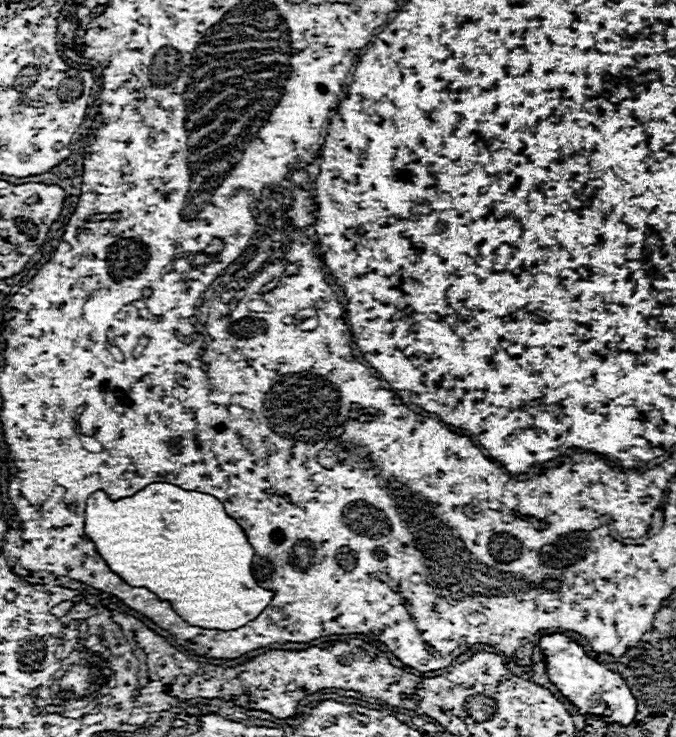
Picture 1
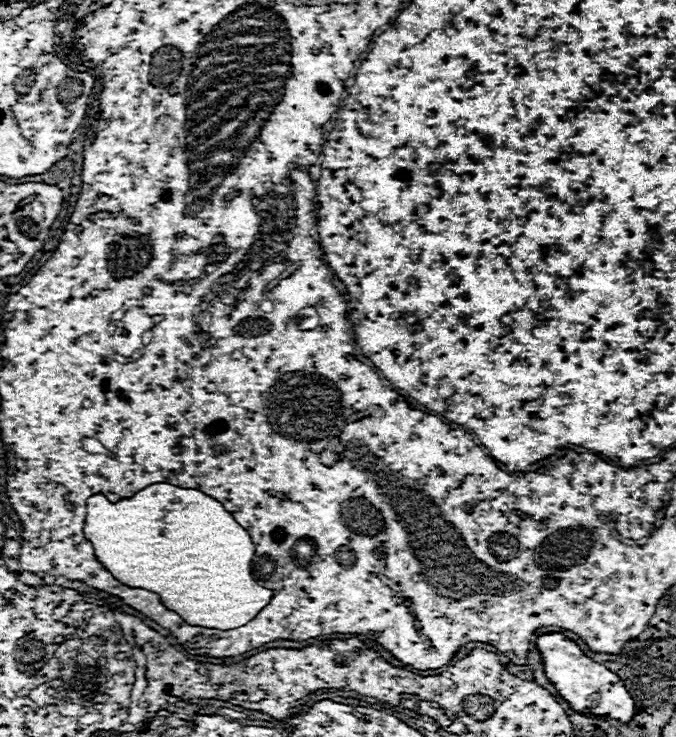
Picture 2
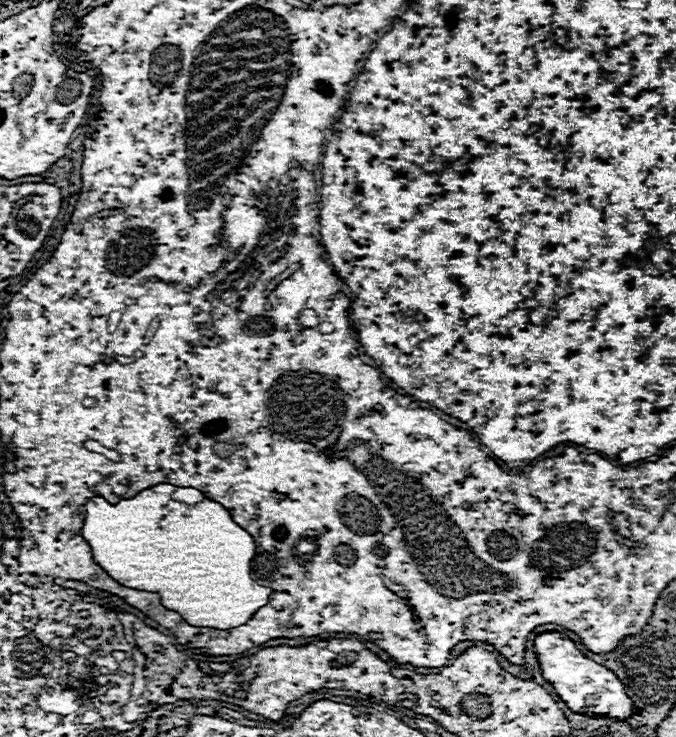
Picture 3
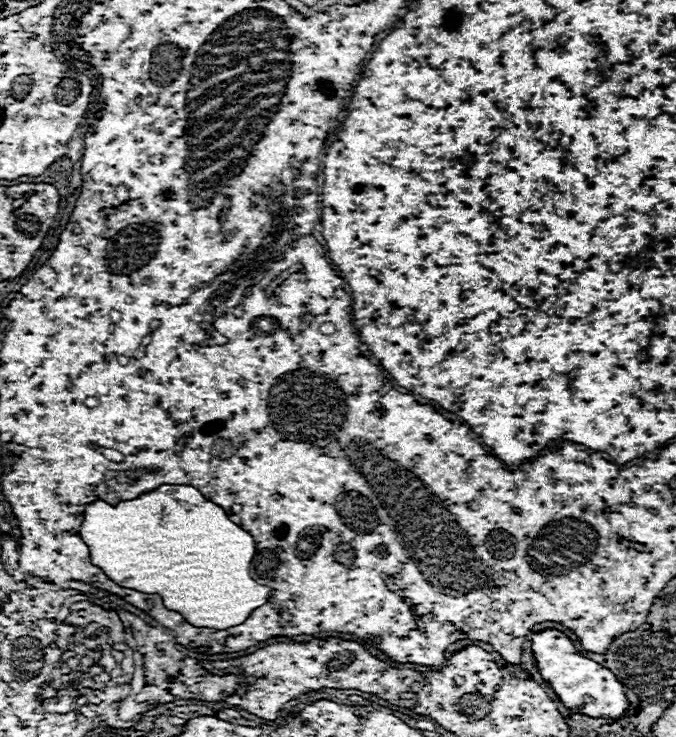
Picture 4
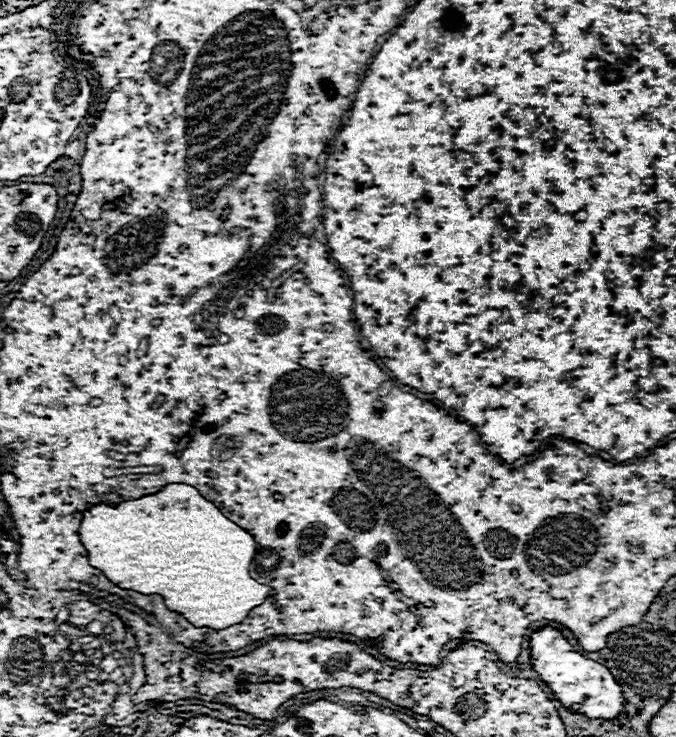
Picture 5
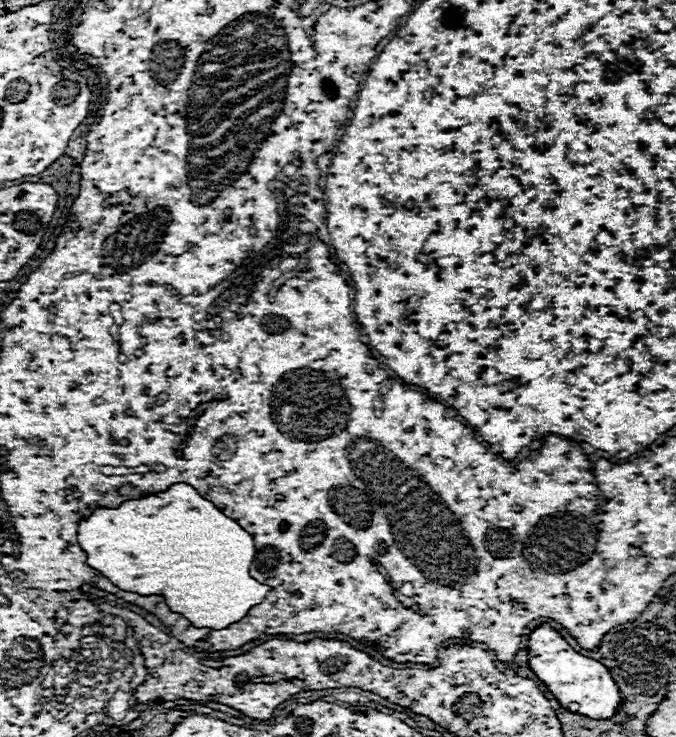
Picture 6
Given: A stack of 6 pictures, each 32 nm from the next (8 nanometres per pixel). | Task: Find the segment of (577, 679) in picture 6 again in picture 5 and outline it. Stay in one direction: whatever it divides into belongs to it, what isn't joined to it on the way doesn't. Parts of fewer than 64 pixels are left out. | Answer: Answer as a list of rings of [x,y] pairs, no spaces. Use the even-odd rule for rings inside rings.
[[[544,626],[530,636],[530,664],[538,672],[538,676],[548,684],[548,688],[554,692],[556,700],[562,702],[564,708],[572,710],[578,708],[578,714],[584,714],[588,718],[616,718],[622,706],[626,704],[622,690],[618,682],[614,680],[612,672],[602,666],[600,662],[594,662],[582,654],[578,654],[568,640],[554,630],[552,626]]]

